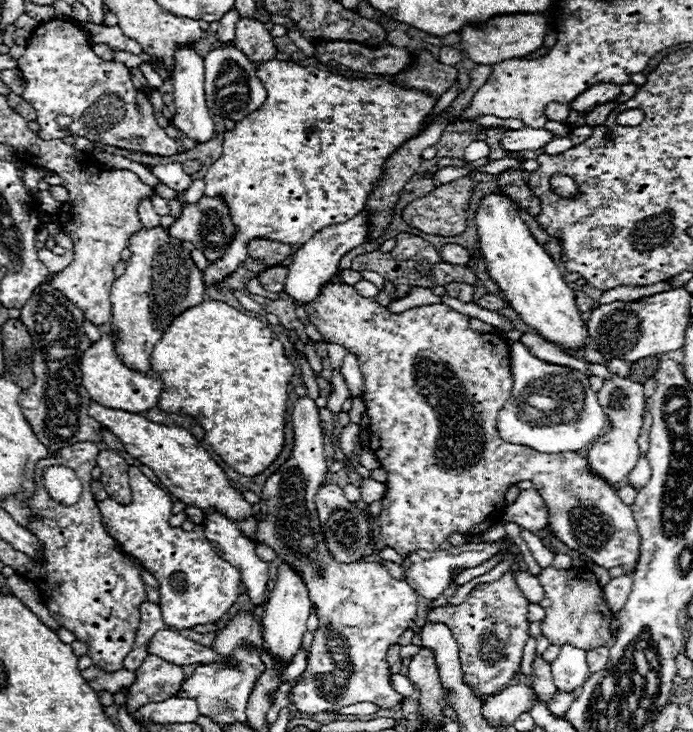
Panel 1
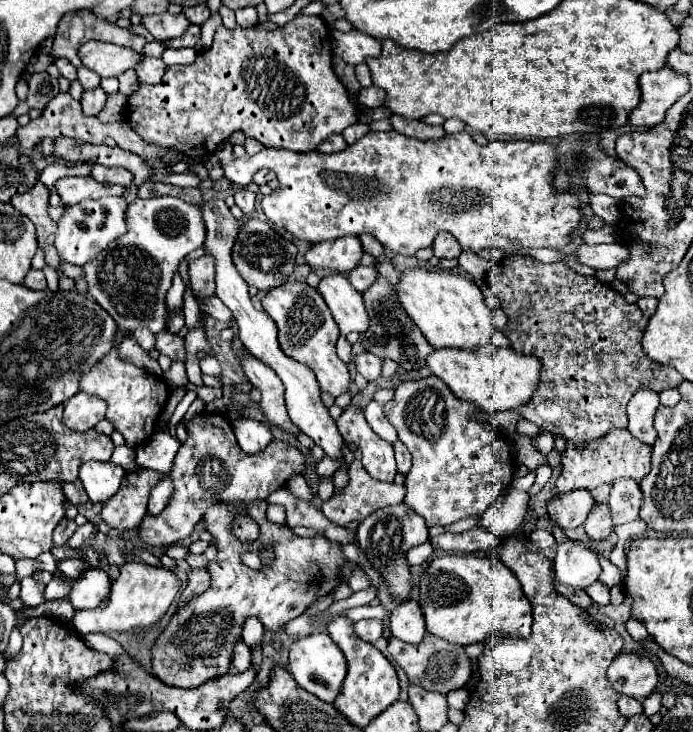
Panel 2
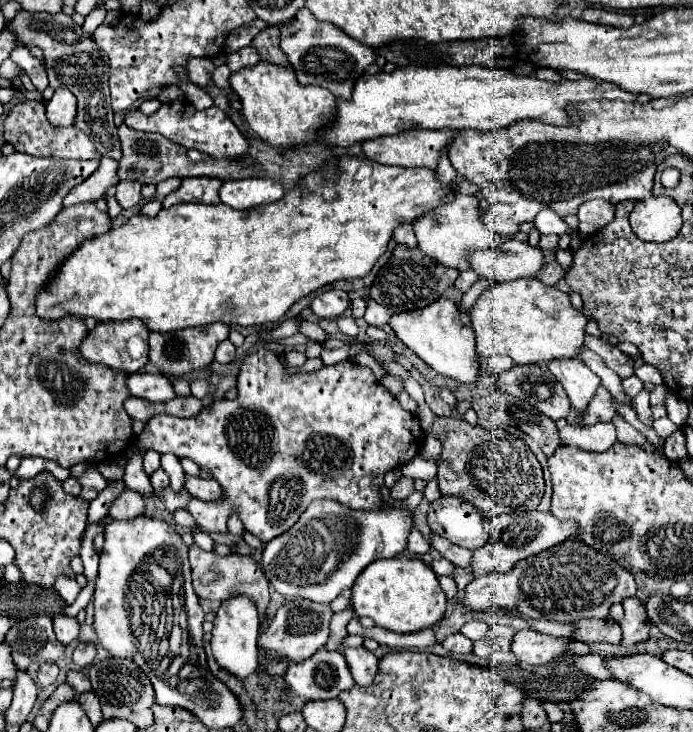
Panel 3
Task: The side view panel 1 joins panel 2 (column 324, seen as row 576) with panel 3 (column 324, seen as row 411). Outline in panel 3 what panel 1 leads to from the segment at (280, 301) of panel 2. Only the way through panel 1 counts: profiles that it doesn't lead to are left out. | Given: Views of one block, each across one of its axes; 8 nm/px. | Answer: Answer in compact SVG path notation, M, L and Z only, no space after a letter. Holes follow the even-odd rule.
M328 290L316 296L310 304L312 312L320 318L338 318L350 306L350 298L344 290Z

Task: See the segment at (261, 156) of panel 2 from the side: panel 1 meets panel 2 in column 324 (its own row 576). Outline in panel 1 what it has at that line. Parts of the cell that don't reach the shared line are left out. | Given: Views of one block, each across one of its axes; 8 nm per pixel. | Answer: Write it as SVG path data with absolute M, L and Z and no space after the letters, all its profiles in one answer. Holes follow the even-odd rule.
M130 466L128 472L130 472L132 502L128 506L116 504L112 498L98 502L98 508L102 514L102 524L104 524L106 532L122 546L122 550L126 554L132 554L134 558L138 558L146 566L146 570L150 570L150 574L158 580L160 608L162 608L162 618L164 618L166 626L188 630L198 624L212 624L212 622L220 620L230 610L230 606L238 600L238 596L242 592L240 572L212 550L210 540L206 540L204 532L186 532L182 528L170 526L168 520L172 515L173 506L170 494L166 490L162 490L160 486L156 486L154 482L150 482L150 478L146 478L136 466Z

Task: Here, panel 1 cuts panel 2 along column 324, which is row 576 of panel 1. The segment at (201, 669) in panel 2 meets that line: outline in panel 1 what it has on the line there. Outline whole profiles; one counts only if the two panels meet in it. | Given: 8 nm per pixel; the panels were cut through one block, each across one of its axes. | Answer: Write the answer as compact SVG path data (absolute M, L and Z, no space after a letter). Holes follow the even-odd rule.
M550 566L540 570L538 580L546 592L546 598L540 602L540 606L546 612L546 618L540 622L540 626L542 634L550 640L550 644L556 646L572 644L576 648L592 650L604 646L612 638L610 622L614 614L608 610L602 588L590 570L584 568L556 570Z

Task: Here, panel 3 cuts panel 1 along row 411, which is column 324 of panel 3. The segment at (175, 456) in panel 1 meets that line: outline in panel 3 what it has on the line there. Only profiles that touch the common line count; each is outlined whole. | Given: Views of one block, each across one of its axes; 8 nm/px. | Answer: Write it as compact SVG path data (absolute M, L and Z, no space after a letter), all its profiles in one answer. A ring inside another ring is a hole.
M260 60L250 68L232 72L230 88L238 94L250 128L276 148L314 142L318 128L328 124L334 114L336 98L320 86L302 86L290 66Z

